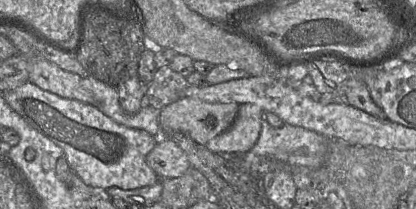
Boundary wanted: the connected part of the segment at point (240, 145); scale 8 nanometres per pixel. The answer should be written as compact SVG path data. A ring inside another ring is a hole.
M253 103L240 105L232 126L208 141L205 146L214 153L244 154L256 144L262 128L263 109Z

